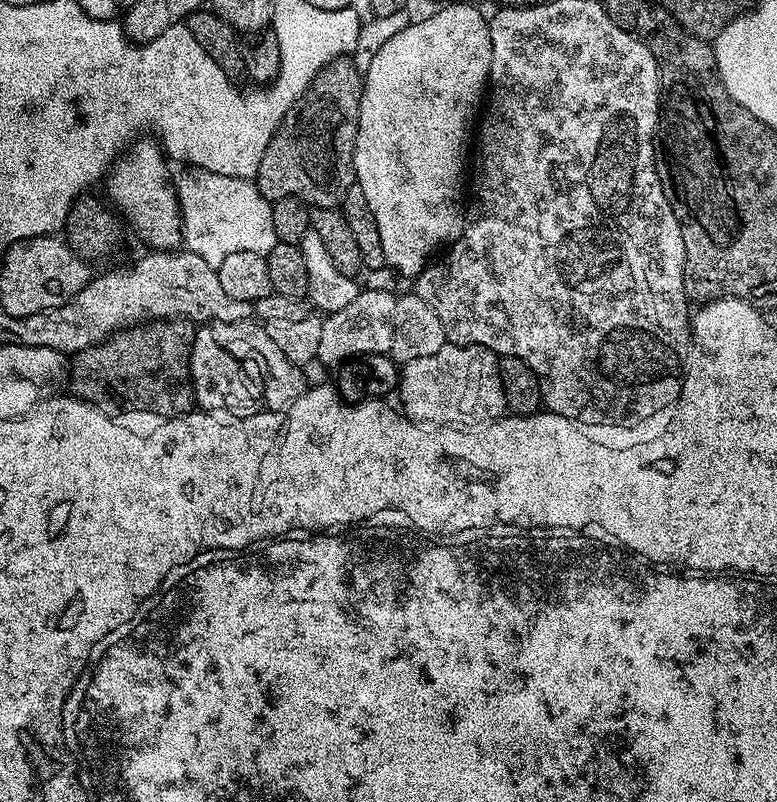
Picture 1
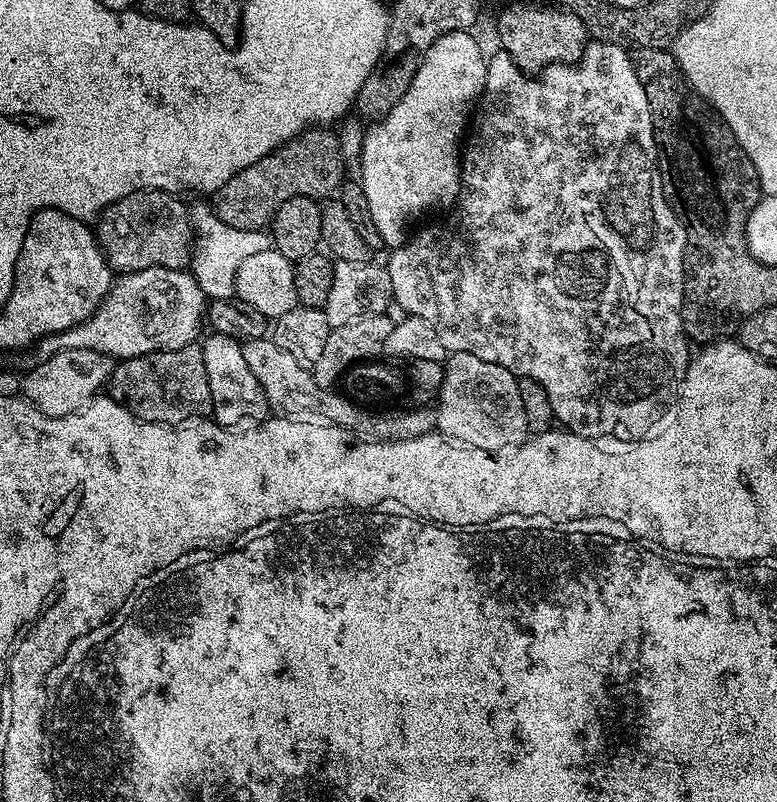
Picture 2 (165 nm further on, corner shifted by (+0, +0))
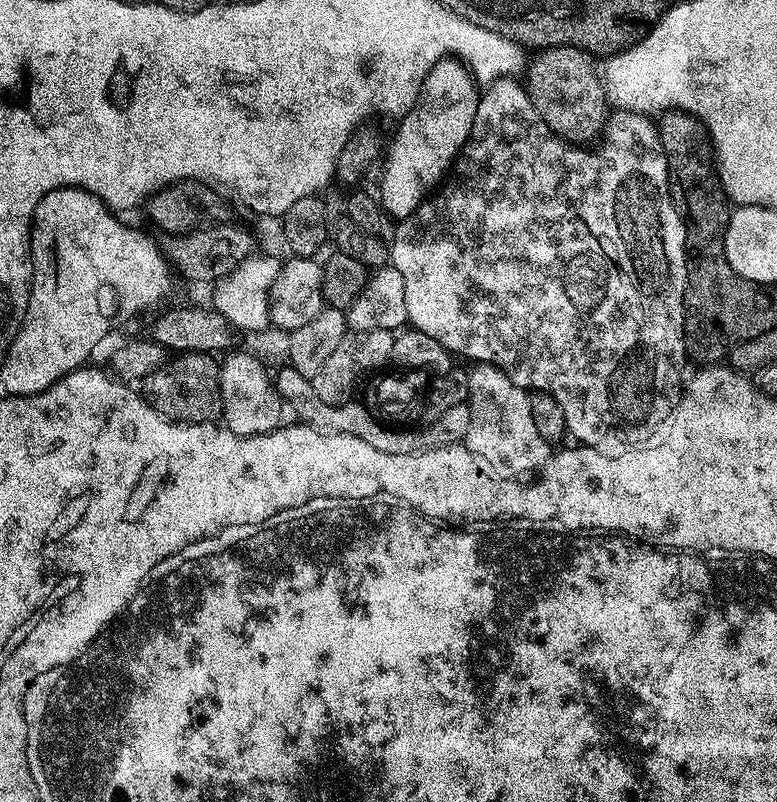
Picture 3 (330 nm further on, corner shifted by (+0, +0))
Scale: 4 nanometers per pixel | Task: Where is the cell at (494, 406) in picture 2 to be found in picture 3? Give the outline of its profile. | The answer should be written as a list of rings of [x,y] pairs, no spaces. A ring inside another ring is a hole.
[[[479,363],[473,368],[476,369],[468,372],[467,403],[472,405],[472,422],[466,441],[467,451],[477,461],[485,460],[493,468],[491,471],[500,478],[524,476],[527,472],[539,473],[547,469],[549,460],[553,459],[554,448],[534,427],[529,393],[493,364]]]

